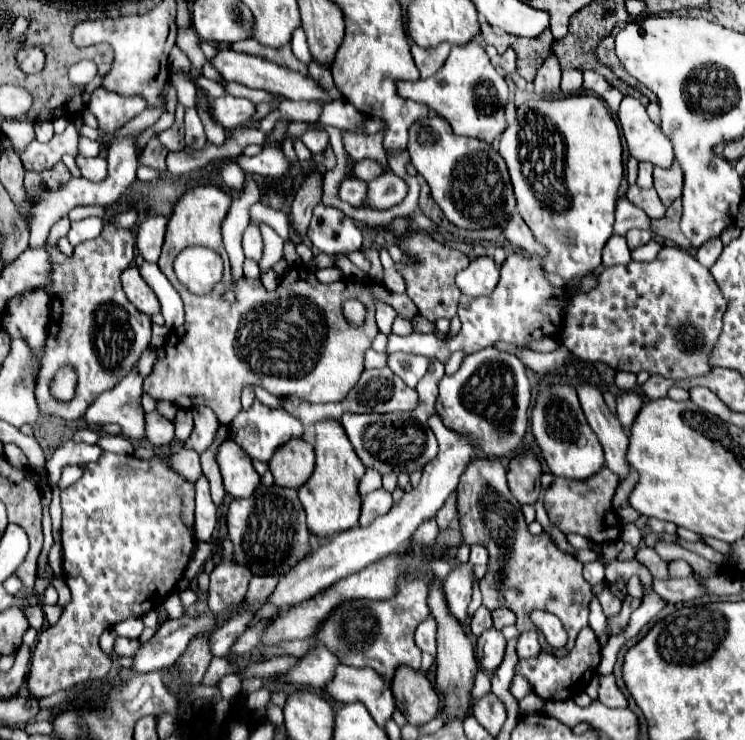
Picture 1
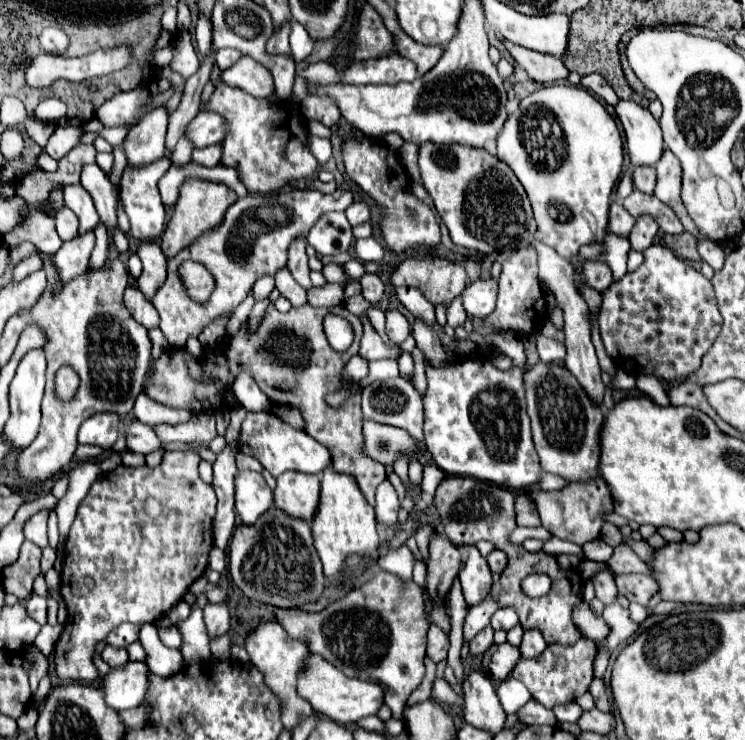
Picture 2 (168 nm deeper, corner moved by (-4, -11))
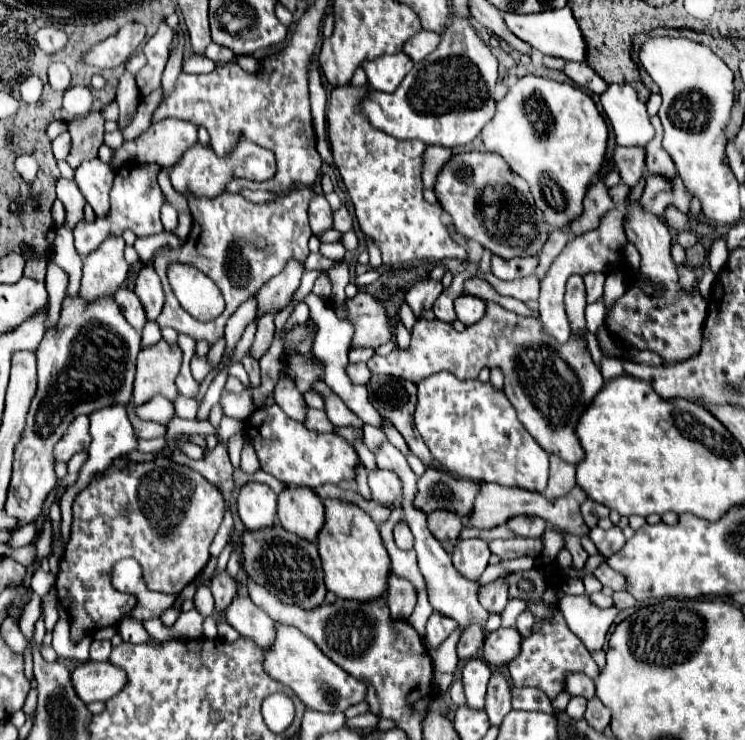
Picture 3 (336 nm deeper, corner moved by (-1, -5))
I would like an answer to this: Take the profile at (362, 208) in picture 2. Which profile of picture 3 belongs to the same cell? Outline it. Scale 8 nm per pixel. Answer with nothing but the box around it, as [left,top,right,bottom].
[333,204,353,232]

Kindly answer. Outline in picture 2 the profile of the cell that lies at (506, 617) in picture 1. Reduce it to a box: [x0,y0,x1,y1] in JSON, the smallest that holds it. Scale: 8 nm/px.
[490,608,518,630]

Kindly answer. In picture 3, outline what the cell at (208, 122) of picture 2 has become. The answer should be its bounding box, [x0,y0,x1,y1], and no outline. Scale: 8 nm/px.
[113,118,197,168]

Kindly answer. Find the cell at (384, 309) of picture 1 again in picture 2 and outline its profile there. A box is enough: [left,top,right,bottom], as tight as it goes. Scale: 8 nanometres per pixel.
[360,274,384,304]

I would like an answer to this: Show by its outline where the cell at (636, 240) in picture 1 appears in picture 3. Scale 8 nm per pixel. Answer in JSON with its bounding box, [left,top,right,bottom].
[639,174,691,216]

